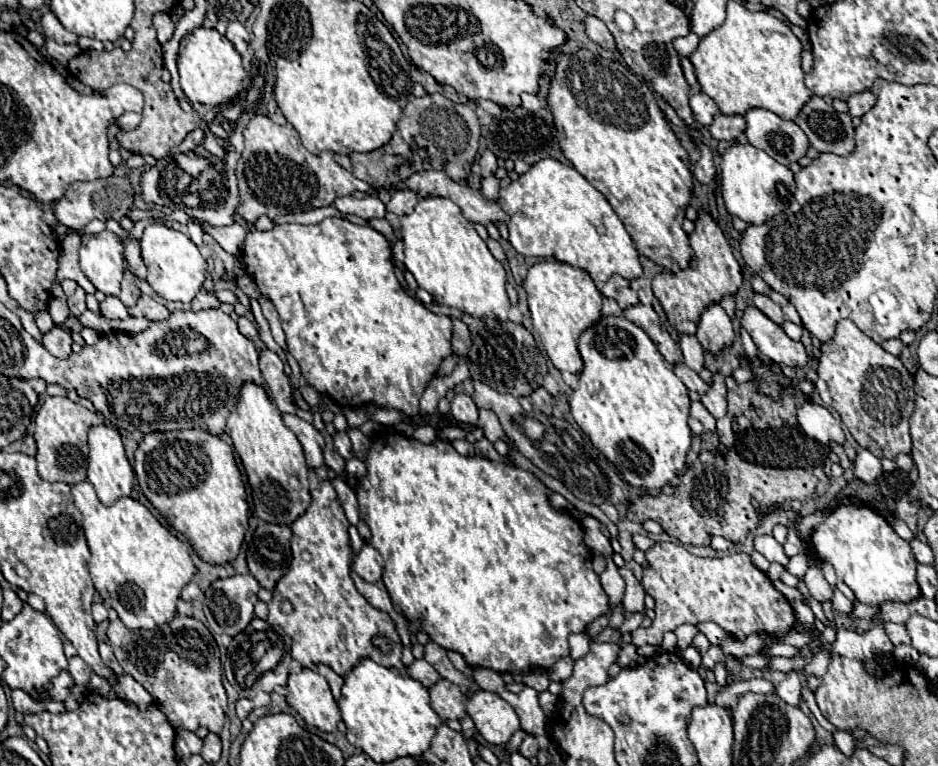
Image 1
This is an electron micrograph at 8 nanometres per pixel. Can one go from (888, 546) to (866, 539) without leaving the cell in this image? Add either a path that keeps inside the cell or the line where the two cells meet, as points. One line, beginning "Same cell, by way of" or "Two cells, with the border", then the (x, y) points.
Same cell, by way of (881, 554)

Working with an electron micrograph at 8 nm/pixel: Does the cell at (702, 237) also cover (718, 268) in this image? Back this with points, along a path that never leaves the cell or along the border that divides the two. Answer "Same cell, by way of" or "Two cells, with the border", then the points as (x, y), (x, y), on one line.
Same cell, by way of (707, 246)

